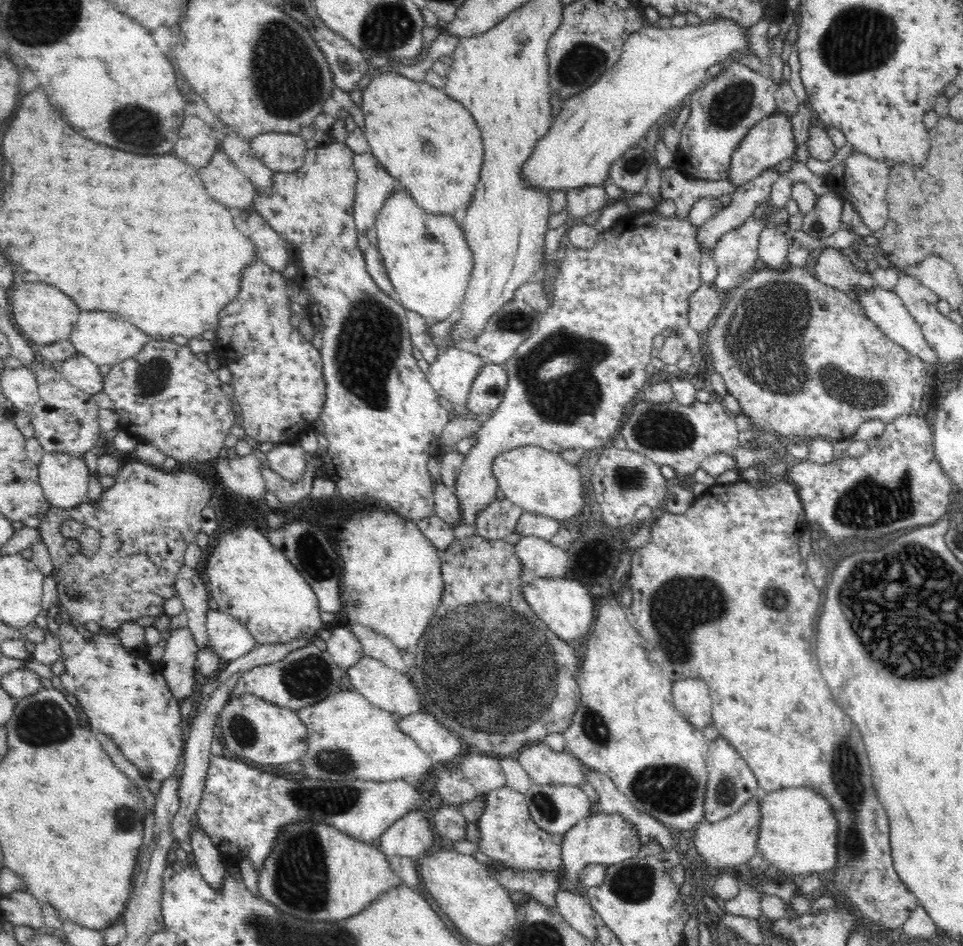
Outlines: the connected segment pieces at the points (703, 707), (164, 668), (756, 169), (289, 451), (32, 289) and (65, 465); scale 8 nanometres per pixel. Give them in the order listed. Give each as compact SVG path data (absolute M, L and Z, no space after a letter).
M692 676L673 682L672 703L688 722L702 730L712 722L712 697L702 679Z
M182 627L171 632L166 642L165 653L160 660L161 673L179 703L184 698L194 696L198 652L190 629Z
M781 111L770 114L748 130L748 134L733 152L729 179L735 184L736 188L744 186L752 178L756 178L756 176L760 176L764 171L772 168L774 164L793 156L796 146L790 116Z
M280 443L265 454L267 464L286 480L300 482L306 470L306 451L298 443Z
M36 281L35 283L21 283L9 292L9 301L12 305L12 322L22 331L24 337L37 345L52 344L70 338L70 332L81 310L72 297L68 297L60 289Z
M45 453L36 470L38 483L51 506L70 509L85 500L90 470L82 455Z

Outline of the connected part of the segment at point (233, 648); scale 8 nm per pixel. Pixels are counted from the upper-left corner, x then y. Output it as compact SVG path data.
M209 609L205 625L215 653L226 662L236 660L256 647L252 633L232 615Z

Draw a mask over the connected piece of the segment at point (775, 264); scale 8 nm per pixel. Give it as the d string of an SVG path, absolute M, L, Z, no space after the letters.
M766 226L758 236L758 256L770 269L781 269L788 261L788 240L776 226Z

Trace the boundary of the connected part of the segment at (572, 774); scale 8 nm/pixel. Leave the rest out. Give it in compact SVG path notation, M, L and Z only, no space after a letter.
M542 741L540 744L529 745L522 752L518 752L515 757L522 765L522 768L530 775L531 782L536 784L567 784L568 786L580 786L586 783L586 775L584 775L585 766L580 759L568 750L563 753L552 751Z

